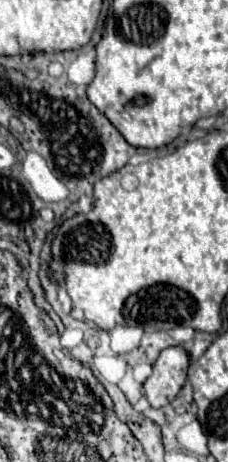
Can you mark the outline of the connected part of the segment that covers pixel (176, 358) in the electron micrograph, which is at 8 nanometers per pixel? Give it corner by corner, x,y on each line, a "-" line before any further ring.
168,347
154,363
152,375
144,383
144,397
152,407
168,405
186,383
190,355
184,347

